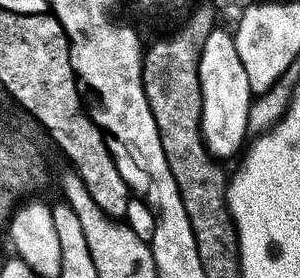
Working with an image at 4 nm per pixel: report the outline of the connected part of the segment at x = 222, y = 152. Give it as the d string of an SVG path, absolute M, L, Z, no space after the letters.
M224 28L214 30L201 53L199 76L203 88L203 136L210 154L217 160L233 158L241 149L246 149L245 141L251 138L249 113L255 101L251 84L247 80L247 68L239 60L237 39Z

